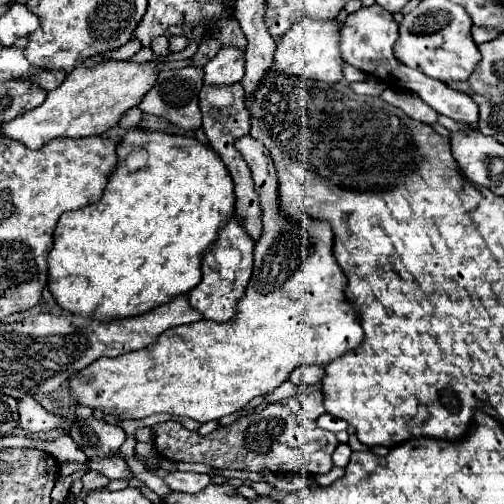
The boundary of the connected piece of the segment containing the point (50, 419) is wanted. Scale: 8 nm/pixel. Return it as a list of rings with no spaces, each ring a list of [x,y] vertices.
[[[24,395],[18,399],[18,411],[20,411],[20,429],[24,433],[38,433],[38,431],[50,431],[64,423],[62,417],[50,415],[40,403],[36,403],[34,397]]]

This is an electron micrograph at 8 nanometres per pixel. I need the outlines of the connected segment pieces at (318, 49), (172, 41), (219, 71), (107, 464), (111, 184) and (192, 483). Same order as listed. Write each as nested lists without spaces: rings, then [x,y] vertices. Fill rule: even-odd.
[[[302,19],[300,23],[292,25],[290,31],[286,31],[276,43],[274,51],[274,69],[282,75],[300,77],[304,81],[324,81],[324,83],[338,83],[344,79],[342,65],[344,59],[340,59],[340,47],[338,47],[338,35],[340,25],[334,21],[316,21],[316,19]]]
[[[170,35],[170,39],[168,39],[170,53],[182,51],[182,49],[186,49],[186,45],[188,45],[188,37],[186,35]]]
[[[222,47],[212,61],[204,65],[206,85],[234,85],[244,77],[244,51],[238,47]]]
[[[102,457],[102,459],[88,459],[86,461],[88,469],[96,469],[104,475],[110,475],[110,479],[122,479],[128,477],[132,479],[132,471],[128,469],[126,461],[122,457]]]
[[[132,129],[118,145],[118,167],[112,171],[112,175],[108,179],[104,197],[98,203],[68,211],[58,219],[56,229],[54,229],[54,247],[48,253],[48,289],[50,289],[52,297],[56,299],[58,307],[62,307],[64,311],[68,311],[72,315],[94,317],[102,323],[126,319],[126,317],[134,317],[134,315],[144,315],[144,313],[152,311],[154,307],[160,307],[160,305],[172,301],[174,297],[188,293],[190,289],[194,289],[200,283],[200,279],[202,279],[202,271],[200,271],[202,257],[216,245],[218,229],[232,217],[234,203],[236,201],[234,201],[232,177],[228,175],[228,169],[224,167],[222,159],[218,159],[218,155],[210,147],[198,143],[194,137],[168,135],[168,133],[146,131],[146,129]]]
[[[174,471],[174,473],[166,473],[164,475],[164,483],[172,491],[182,491],[182,493],[198,493],[206,485],[210,485],[210,481],[212,481],[212,477],[206,475],[206,473],[182,473],[182,471]]]

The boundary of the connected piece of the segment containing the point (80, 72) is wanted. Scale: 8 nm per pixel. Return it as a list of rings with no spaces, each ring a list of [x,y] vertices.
[[[106,59],[94,63],[92,67],[80,65],[64,79],[64,83],[58,89],[48,93],[46,101],[40,107],[4,123],[4,135],[22,141],[28,149],[42,147],[46,141],[54,137],[102,135],[108,129],[116,127],[122,115],[144,99],[144,95],[152,89],[152,83],[158,81],[158,69],[168,71],[189,65],[189,59],[151,63],[126,63]]]

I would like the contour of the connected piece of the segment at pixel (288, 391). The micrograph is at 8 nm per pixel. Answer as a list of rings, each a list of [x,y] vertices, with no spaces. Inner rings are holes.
[[[289,380],[282,383],[278,388],[271,392],[266,398],[266,403],[275,403],[283,399],[293,397],[298,394],[296,386]]]

